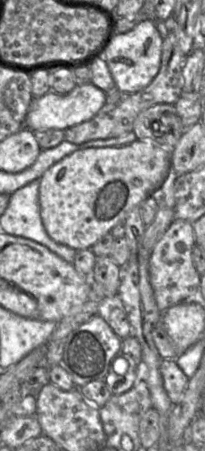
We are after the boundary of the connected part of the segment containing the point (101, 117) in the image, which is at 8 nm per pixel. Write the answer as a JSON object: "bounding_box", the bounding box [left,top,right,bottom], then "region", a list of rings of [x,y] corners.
{"bounding_box":[65,17,187,144],"region":[[[173,17],[168,18],[165,24],[168,35],[162,42],[160,69],[151,83],[134,93],[122,92],[117,88],[107,92],[104,105],[94,117],[65,130],[65,139],[68,142],[82,144],[90,140],[113,138],[132,132],[134,120],[140,112],[156,104],[174,104],[178,100],[182,93],[181,71],[187,55],[181,51],[174,33],[175,21]]]}

